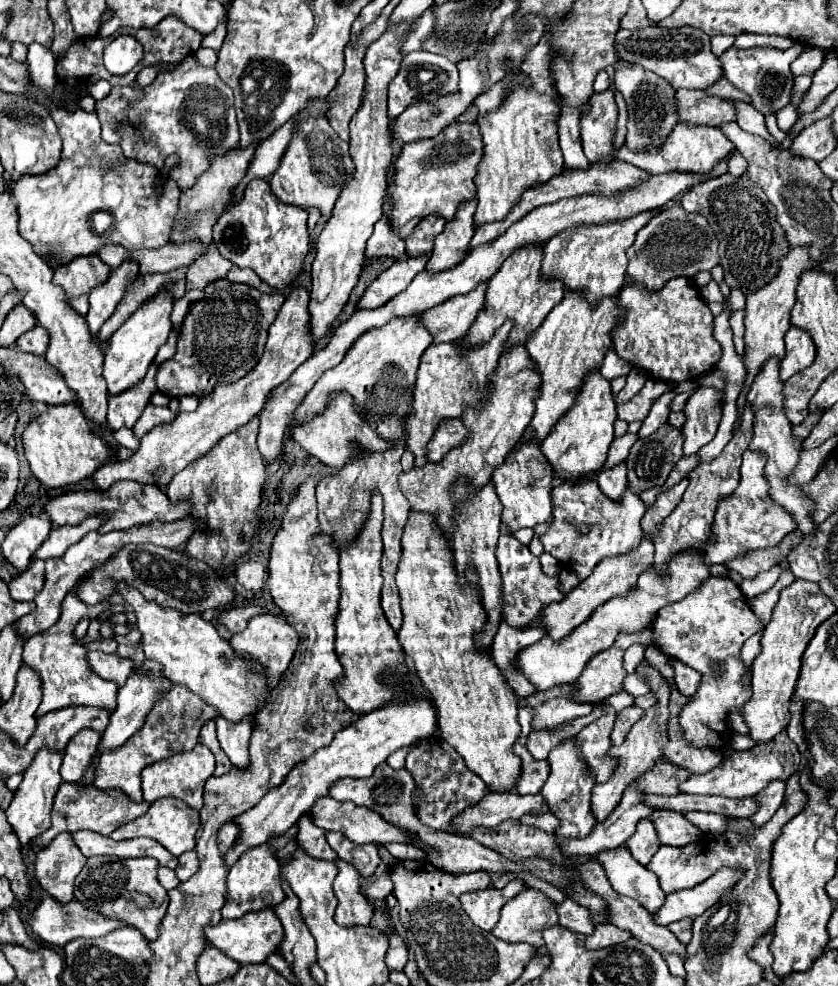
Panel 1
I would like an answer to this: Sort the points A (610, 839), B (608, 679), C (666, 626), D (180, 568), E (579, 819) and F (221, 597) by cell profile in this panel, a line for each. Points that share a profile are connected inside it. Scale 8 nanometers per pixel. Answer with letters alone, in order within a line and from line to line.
A
B
C
D F
E

